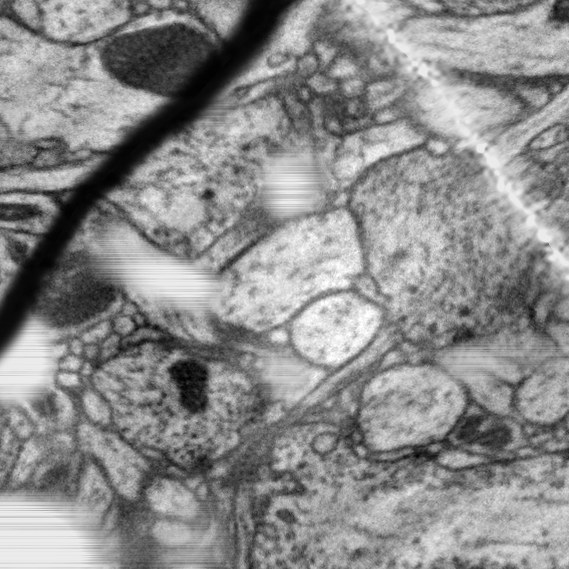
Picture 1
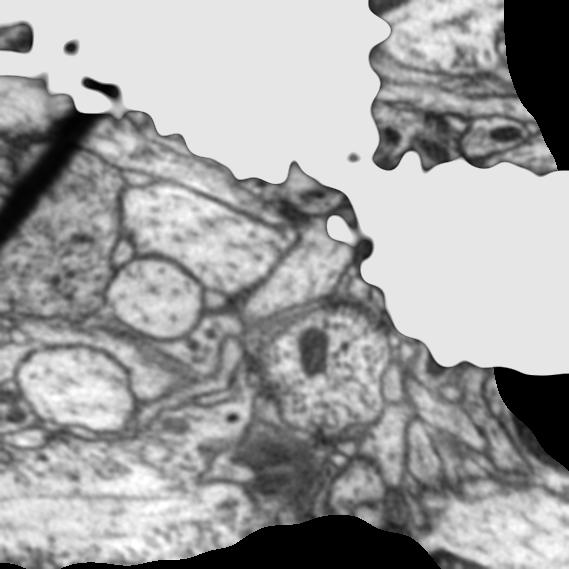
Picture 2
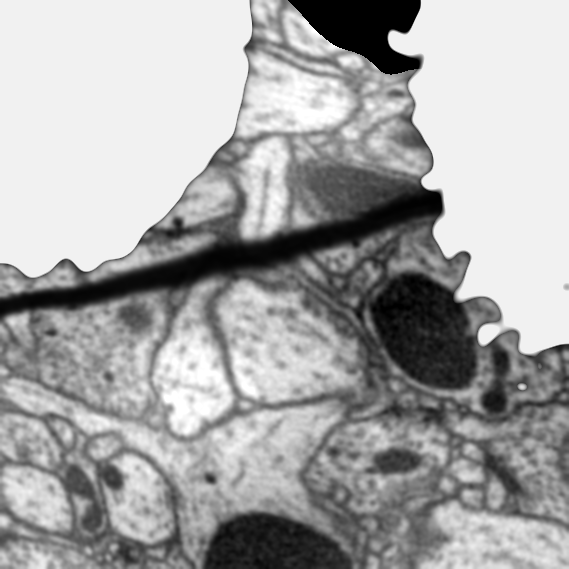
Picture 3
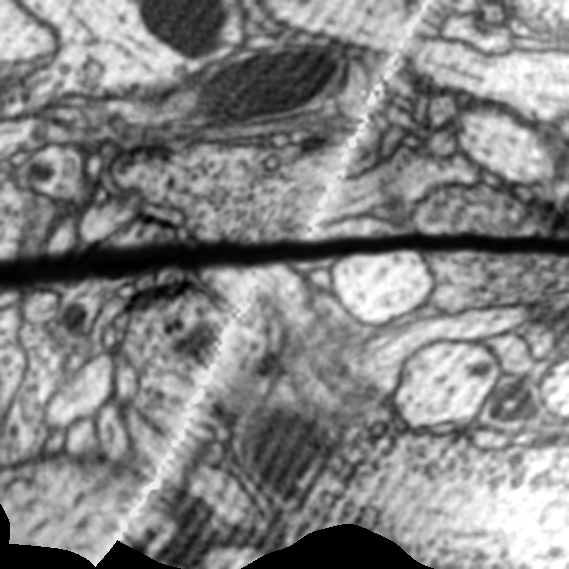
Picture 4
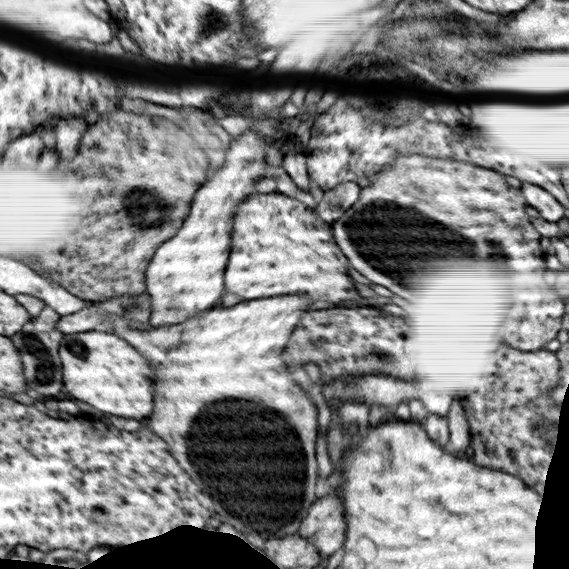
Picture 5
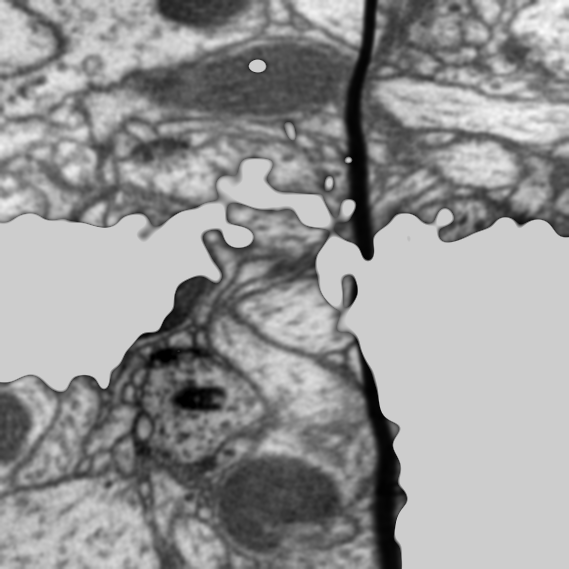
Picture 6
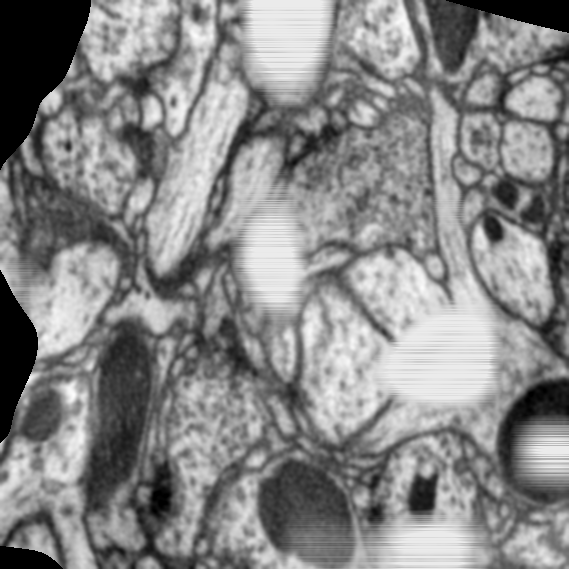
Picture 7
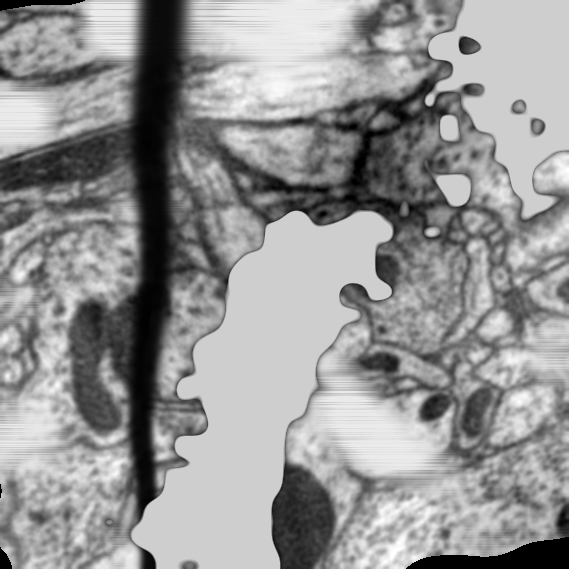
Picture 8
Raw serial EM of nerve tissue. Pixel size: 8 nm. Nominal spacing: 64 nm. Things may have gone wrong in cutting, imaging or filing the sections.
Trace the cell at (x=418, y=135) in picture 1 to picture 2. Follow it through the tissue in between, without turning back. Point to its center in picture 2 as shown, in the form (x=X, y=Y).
(x=117, y=142)

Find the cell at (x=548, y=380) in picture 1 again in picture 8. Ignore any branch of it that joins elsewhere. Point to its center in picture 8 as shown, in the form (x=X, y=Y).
(x=523, y=409)

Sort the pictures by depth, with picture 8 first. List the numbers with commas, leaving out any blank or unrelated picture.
8, 5, 3, 7, 6, 4, 2, 1

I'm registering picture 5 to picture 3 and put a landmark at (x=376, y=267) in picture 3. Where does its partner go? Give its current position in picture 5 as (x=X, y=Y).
(x=356, y=191)

